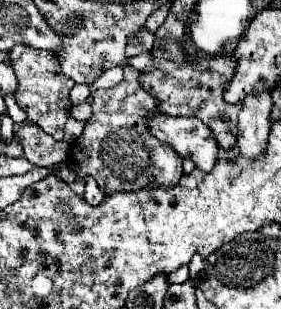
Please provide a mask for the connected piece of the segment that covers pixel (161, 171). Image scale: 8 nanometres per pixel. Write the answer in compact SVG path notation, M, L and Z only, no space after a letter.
M125 65L125 77L119 85L111 89L97 89L93 93L93 115L87 121L83 135L71 145L69 157L77 163L81 179L87 175L95 177L105 193L115 191L137 191L139 187L163 187L171 189L183 175L181 157L161 145L157 137L151 135L147 125L149 113L161 113L153 93L145 91L139 83L141 71Z

